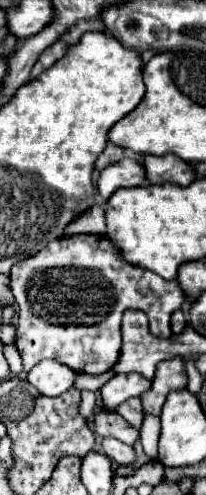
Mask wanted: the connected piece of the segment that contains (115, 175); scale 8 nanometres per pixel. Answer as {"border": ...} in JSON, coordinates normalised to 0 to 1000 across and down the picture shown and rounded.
{"border":[[[650,313],[602,317],[602,329],[524,333],[476,358],[476,390],[505,406],[524,406],[534,394],[592,378],[670,374],[709,374],[709,354],[689,329]]]}

